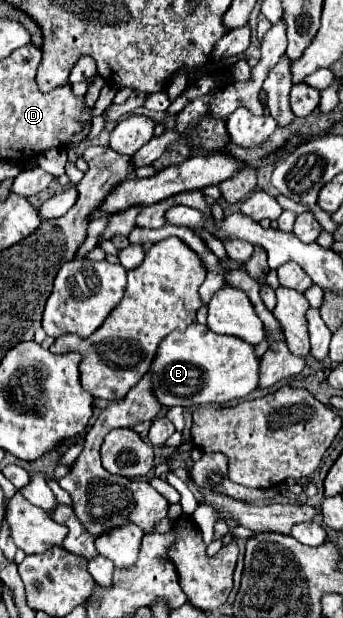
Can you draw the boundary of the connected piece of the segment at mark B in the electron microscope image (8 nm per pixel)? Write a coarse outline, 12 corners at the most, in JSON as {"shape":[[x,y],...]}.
{"shape":[[192,323],[150,365],[162,407],[244,399],[260,361]]}

